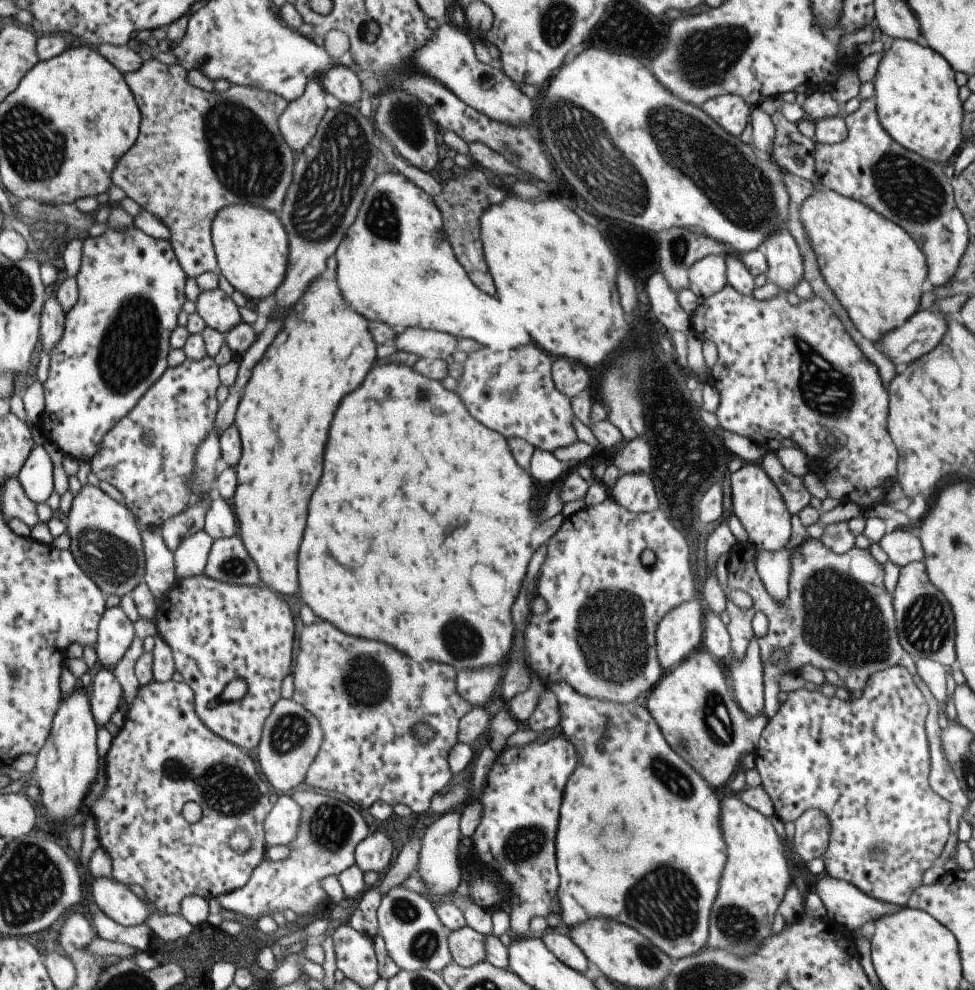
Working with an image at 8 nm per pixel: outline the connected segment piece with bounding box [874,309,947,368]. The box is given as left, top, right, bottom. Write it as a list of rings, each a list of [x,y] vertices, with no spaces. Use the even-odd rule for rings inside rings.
[[[929,310],[913,313],[903,325],[888,330],[874,342],[896,368],[907,366],[929,352],[945,333],[947,314]]]

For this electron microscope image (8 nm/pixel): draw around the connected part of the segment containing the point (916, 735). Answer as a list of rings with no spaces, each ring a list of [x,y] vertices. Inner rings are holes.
[[[895,665],[870,674],[862,688],[861,696],[855,700],[840,700],[839,698],[825,697],[821,691],[796,689],[789,691],[787,697],[778,706],[777,712],[771,718],[764,719],[764,727],[760,732],[757,744],[751,748],[754,754],[754,768],[759,773],[761,783],[758,791],[766,794],[772,802],[774,814],[782,823],[794,821],[803,812],[809,809],[821,811],[828,820],[830,831],[828,843],[821,859],[824,864],[825,876],[852,884],[862,890],[868,897],[876,898],[884,903],[895,906],[896,909],[905,906],[910,894],[921,883],[921,876],[927,868],[935,864],[935,859],[943,852],[945,840],[948,836],[947,815],[951,804],[931,790],[928,783],[930,758],[928,742],[924,729],[924,718],[928,713],[928,704],[920,691],[912,674],[901,665]]]

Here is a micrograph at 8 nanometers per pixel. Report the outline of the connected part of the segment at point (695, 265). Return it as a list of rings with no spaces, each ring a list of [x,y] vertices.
[[[715,254],[693,261],[687,267],[686,275],[691,292],[699,300],[711,296],[727,285],[724,258]]]

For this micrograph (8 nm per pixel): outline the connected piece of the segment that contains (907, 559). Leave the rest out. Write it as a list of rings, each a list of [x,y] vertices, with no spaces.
[[[892,526],[878,540],[877,544],[887,558],[900,568],[913,561],[921,561],[923,551],[919,539],[907,534],[908,527]]]

